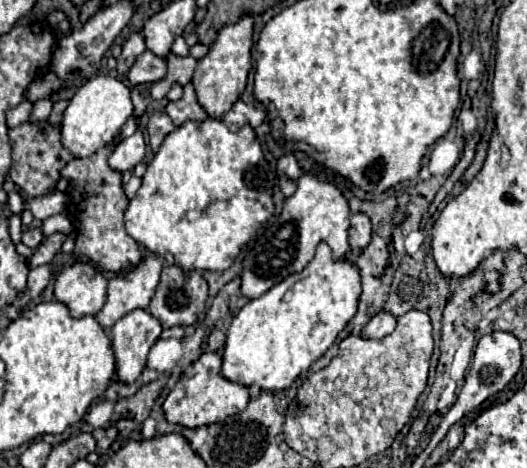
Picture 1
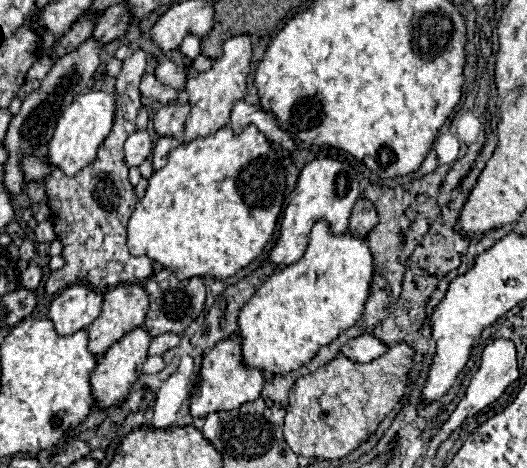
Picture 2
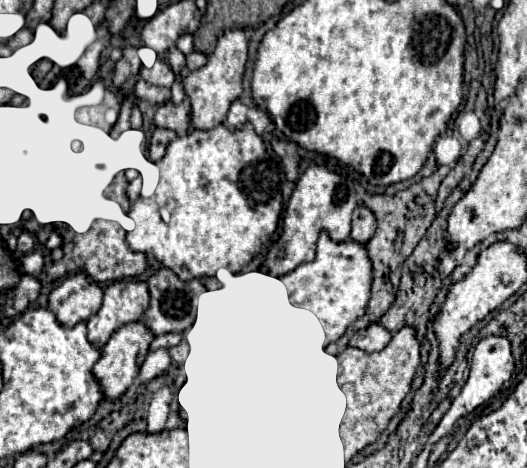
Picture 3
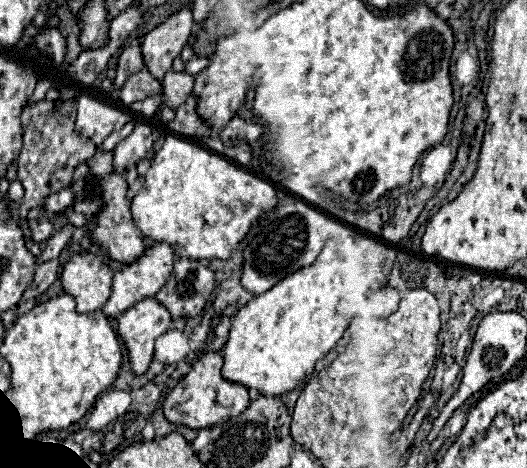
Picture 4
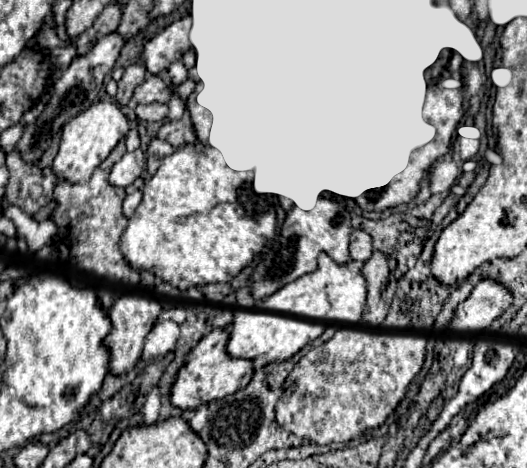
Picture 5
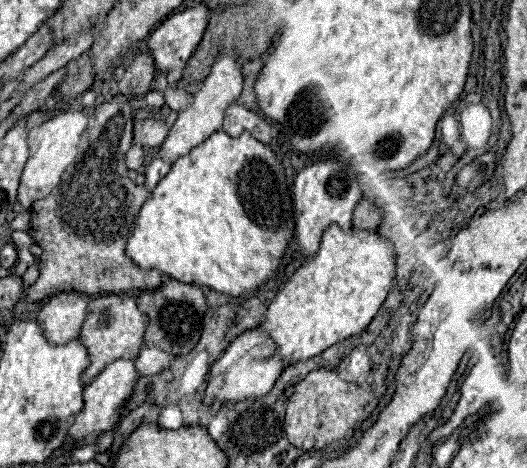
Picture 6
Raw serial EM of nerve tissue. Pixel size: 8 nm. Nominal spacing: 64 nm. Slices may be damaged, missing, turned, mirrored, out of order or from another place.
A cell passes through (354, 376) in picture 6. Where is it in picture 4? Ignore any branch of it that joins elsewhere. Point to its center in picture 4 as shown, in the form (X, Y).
(385, 302)

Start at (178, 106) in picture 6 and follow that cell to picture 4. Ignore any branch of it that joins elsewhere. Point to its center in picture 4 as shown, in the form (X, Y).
(142, 85)

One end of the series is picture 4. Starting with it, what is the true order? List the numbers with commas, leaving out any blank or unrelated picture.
4, 1, 5, 3, 2, 6

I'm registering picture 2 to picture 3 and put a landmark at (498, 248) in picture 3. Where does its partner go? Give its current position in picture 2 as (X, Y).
(504, 250)

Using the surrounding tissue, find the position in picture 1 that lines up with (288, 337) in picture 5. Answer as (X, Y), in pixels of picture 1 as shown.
(285, 361)

